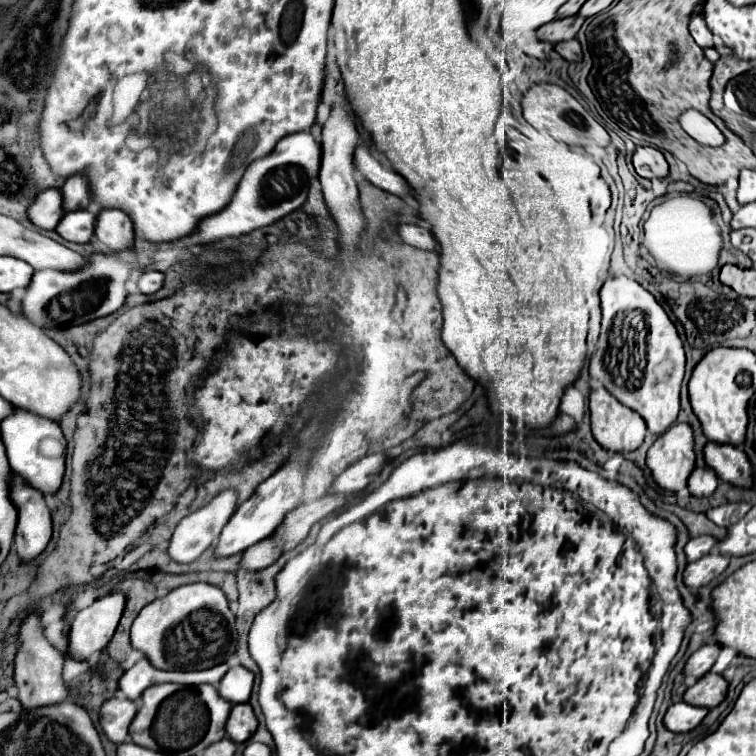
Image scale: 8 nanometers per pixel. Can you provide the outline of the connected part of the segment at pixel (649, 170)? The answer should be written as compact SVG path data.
M636 146L632 154L632 164L636 172L644 178L666 178L668 176L668 162L664 160L658 148Z

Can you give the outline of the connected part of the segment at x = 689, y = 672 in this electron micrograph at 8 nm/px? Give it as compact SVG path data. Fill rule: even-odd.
M714 642L702 646L700 650L696 650L696 652L686 660L682 674L684 674L684 676L690 676L690 678L694 678L694 680L702 678L702 676L710 670L710 666L714 664L714 660L716 660L716 656L720 654L720 650L722 650L722 648L720 648L718 644L714 644Z

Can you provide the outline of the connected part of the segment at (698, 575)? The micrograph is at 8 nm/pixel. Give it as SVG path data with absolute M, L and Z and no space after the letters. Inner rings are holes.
M710 552L706 556L702 556L700 560L696 562L690 562L684 572L682 572L682 580L688 588L694 588L698 590L700 586L708 584L710 580L718 578L728 566L728 556L724 554L716 554L716 552Z

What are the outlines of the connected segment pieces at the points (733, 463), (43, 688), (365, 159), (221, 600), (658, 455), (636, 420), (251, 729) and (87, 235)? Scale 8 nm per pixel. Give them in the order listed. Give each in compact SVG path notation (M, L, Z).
M708 442L704 446L706 464L718 474L720 480L730 482L740 488L752 488L752 466L746 454L736 446L726 446L718 442Z
M30 616L24 620L20 628L20 650L16 654L16 670L14 670L14 682L18 688L18 700L22 702L24 708L34 708L34 706L48 706L56 702L64 702L68 696L68 688L62 680L62 664L64 664L64 654L58 652L44 636L40 618Z
M356 146L354 166L374 186L378 186L378 188L382 188L382 190L386 190L390 194L396 194L400 198L410 196L410 188L406 186L406 180L400 174L384 168L368 148Z
M204 582L186 584L174 588L164 598L158 598L140 610L130 630L130 642L136 650L140 650L150 660L152 666L160 670L204 670L226 662L226 658L236 650L236 642L238 642L236 618L230 612L228 600L220 588Z
M688 424L670 426L648 450L646 466L654 482L662 490L678 492L686 488L686 480L696 464L694 436Z
M604 388L590 394L590 422L596 442L608 452L636 450L646 436L646 422Z
M236 704L232 706L230 718L226 722L226 734L234 742L246 742L256 732L258 720L254 716L254 710L250 704Z
M74 210L74 212L66 212L64 218L60 220L60 224L56 226L56 232L70 242L88 242L94 234L94 222L96 222L96 214L92 214L90 210Z

